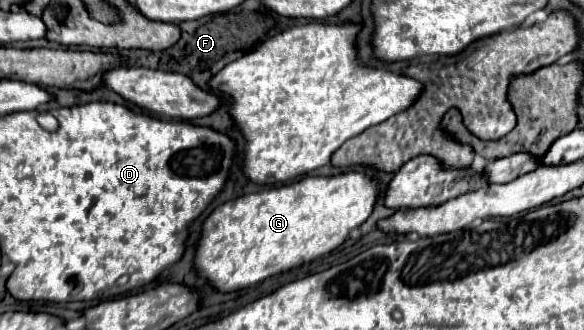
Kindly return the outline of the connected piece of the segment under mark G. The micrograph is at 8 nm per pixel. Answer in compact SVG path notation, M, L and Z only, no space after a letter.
M344 172L336 176L308 176L280 188L262 190L256 194L240 196L236 202L226 202L214 208L202 226L202 238L198 242L196 266L198 274L212 282L220 292L242 290L262 282L274 274L292 270L306 262L312 262L332 250L336 250L350 236L354 228L368 220L380 194L380 180L366 176L364 172Z

